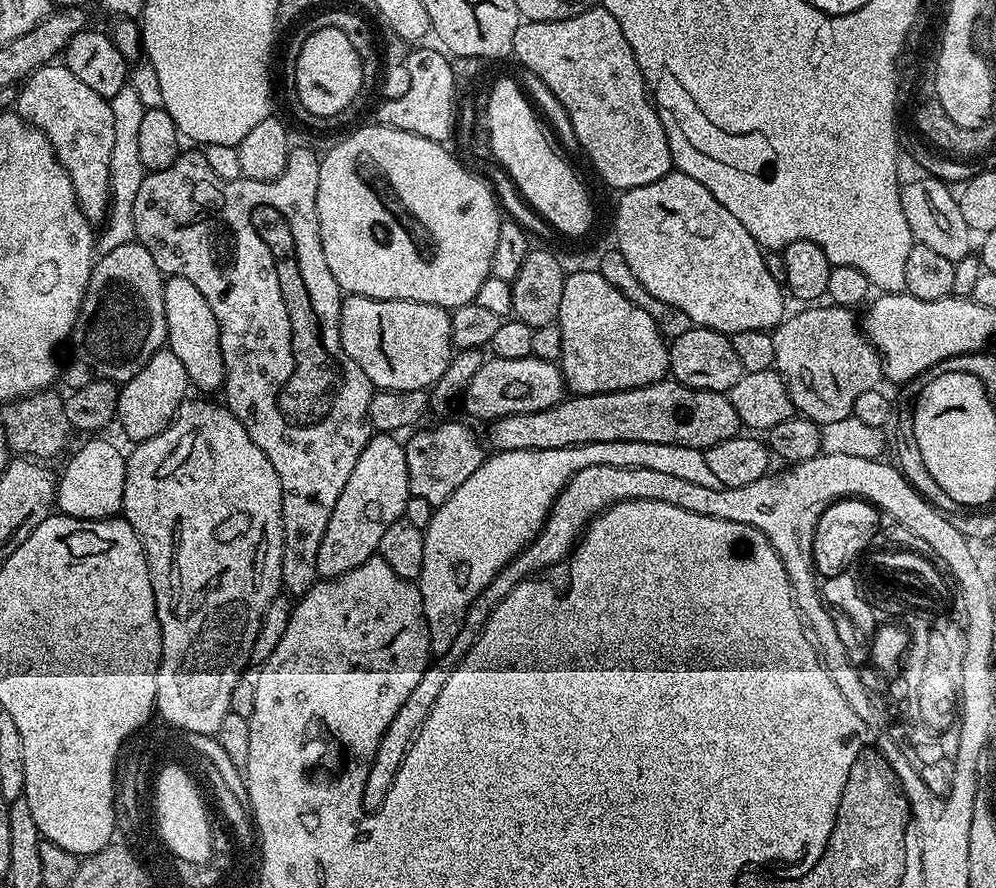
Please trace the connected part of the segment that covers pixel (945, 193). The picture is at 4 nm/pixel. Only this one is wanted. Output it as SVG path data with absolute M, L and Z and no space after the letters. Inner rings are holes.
M929 176L922 178L909 185L907 183L901 189L903 213L910 225L912 237L917 243L930 246L931 250L937 251L952 263L961 261L962 258L971 255L974 236L962 215L960 201L945 181Z

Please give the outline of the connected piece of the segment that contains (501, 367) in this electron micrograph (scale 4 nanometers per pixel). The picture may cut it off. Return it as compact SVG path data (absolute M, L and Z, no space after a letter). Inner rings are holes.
M530 355L526 358L485 359L484 365L464 388L462 401L470 415L483 422L491 422L510 414L546 410L565 396L566 385L559 363Z

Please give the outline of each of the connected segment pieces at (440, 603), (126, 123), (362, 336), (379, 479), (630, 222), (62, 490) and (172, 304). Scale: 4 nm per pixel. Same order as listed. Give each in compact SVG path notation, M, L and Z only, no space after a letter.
M594 442L558 450L510 450L489 455L482 462L482 466L478 466L478 470L474 470L474 474L470 474L470 478L466 478L466 482L462 482L462 486L458 486L458 490L454 490L450 498L446 498L446 502L438 505L432 513L430 526L423 529L424 557L418 587L422 594L422 606L433 653L450 650L450 642L454 642L466 618L466 610L470 610L474 598L478 598L478 594L482 594L482 590L490 586L498 570L506 567L539 534L544 519L548 517L552 504L568 479L578 474L578 470L586 470L586 466L598 464L659 470L665 474L678 474L678 478L686 478L698 486L721 487L716 475L710 471L701 449L666 446L662 442Z
M125 84L122 90L114 94L109 101L111 113L114 119L114 147L110 156L110 182L111 201L108 206L108 215L103 221L103 230L96 237L96 253L105 256L115 247L133 243L136 237L134 230L134 201L138 198L139 187L142 186L146 175L146 169L142 158L139 157L139 125L147 106L141 94Z
M345 295L340 302L340 337L342 346L358 366L362 366L362 374L370 378L373 389L376 390L428 390L431 389L446 374L449 364L452 363L454 349L452 347L452 335L450 334L450 312L447 308L440 308L437 304L419 304L409 300L379 300L378 298L366 298L365 296Z
M392 434L373 435L362 454L358 454L358 462L354 462L354 471L346 486L342 486L338 502L334 502L330 522L326 522L326 532L318 545L317 577L341 576L377 555L382 534L403 517L410 493L404 444L396 440L399 439Z
M673 170L667 172L658 182L650 182L650 186L629 188L621 196L624 197L616 204L615 247L622 254L622 258L626 258L627 264L630 265L630 270L634 270L634 274L638 277L638 282L642 282L642 286L646 286L646 290L650 290L650 294L654 294L654 298L658 298L670 306L678 306L678 310L682 310L692 319L695 327L709 328L715 332L725 334L735 334L742 330L762 330L767 332L775 329L776 325L784 319L786 315L786 309L784 309L786 292L766 270L766 264L763 261L765 249L761 248L754 238L750 238L750 230L746 230L746 226L742 226L742 222L738 222L738 218L734 218L734 214L730 214L730 210L726 210L726 206L722 206L718 202L718 198L714 198L714 194L710 194L710 190L706 190L706 186L702 186L702 182L694 182L694 178Z
M88 438L73 454L56 480L55 507L65 516L79 520L107 520L115 517L124 506L126 456L104 438Z
M170 276L164 281L162 306L166 306L166 326L168 327L167 351L173 352L186 366L191 387L201 388L201 393L212 394L224 386L224 359L220 345L220 327L214 310L202 298L198 286L193 286L186 278Z

